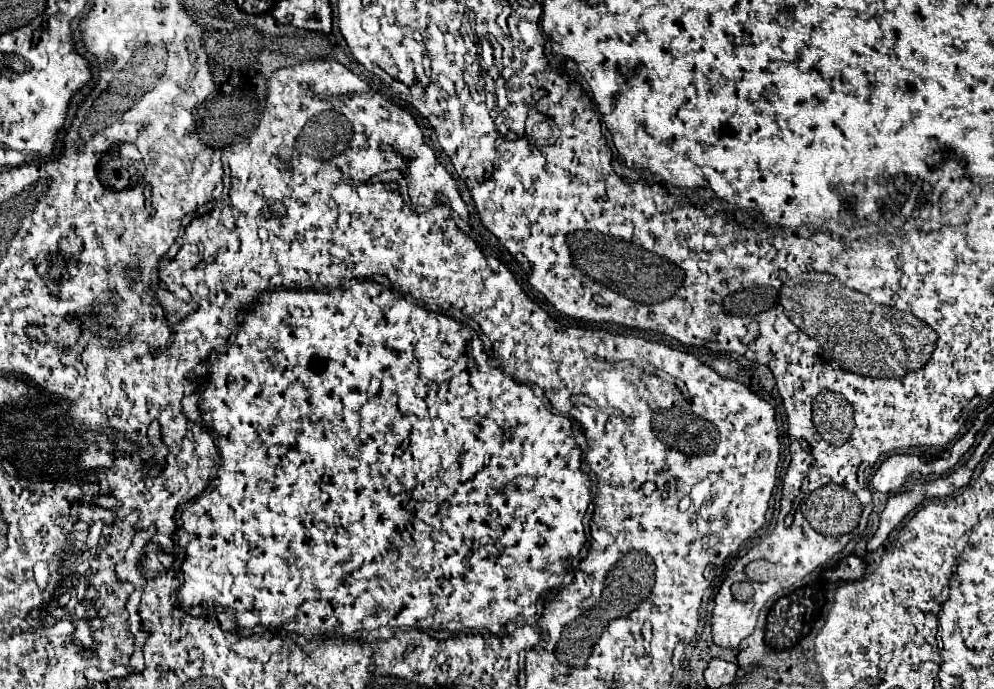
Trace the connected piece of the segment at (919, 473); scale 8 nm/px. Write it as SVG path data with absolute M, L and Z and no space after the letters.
M968 429L958 441L954 441L948 447L948 455L942 457L924 457L912 455L912 453L902 453L902 455L890 455L874 473L872 485L880 493L892 493L894 489L902 487L910 479L922 479L928 477L930 473L942 475L950 467L958 463L958 459L972 447L976 437L976 429Z

